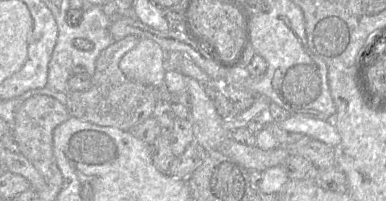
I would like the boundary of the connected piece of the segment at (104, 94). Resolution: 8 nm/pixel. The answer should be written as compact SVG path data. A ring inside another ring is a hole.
M129 35L113 42L104 49L97 61L92 85L85 91L69 91L66 94L66 108L70 117L90 122L98 126L109 126L123 131L152 117L157 103L157 87L144 85L127 78L120 69L122 57L139 42L140 38Z

